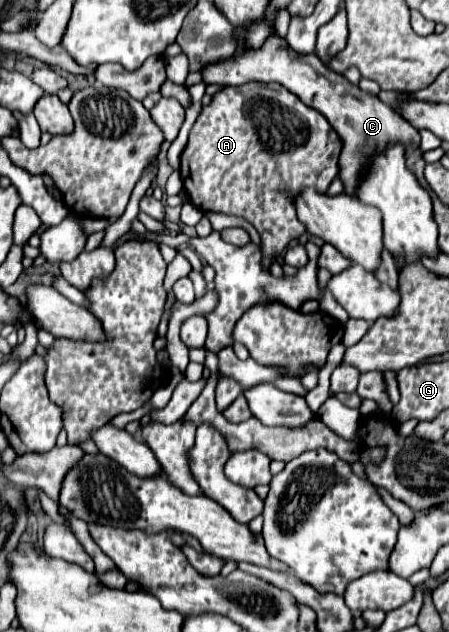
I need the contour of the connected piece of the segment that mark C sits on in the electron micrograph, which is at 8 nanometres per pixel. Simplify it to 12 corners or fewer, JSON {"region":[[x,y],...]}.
{"region":[[272,27],[262,49],[210,63],[204,83],[276,81],[342,139],[340,181],[356,195],[372,159],[416,127]]}

